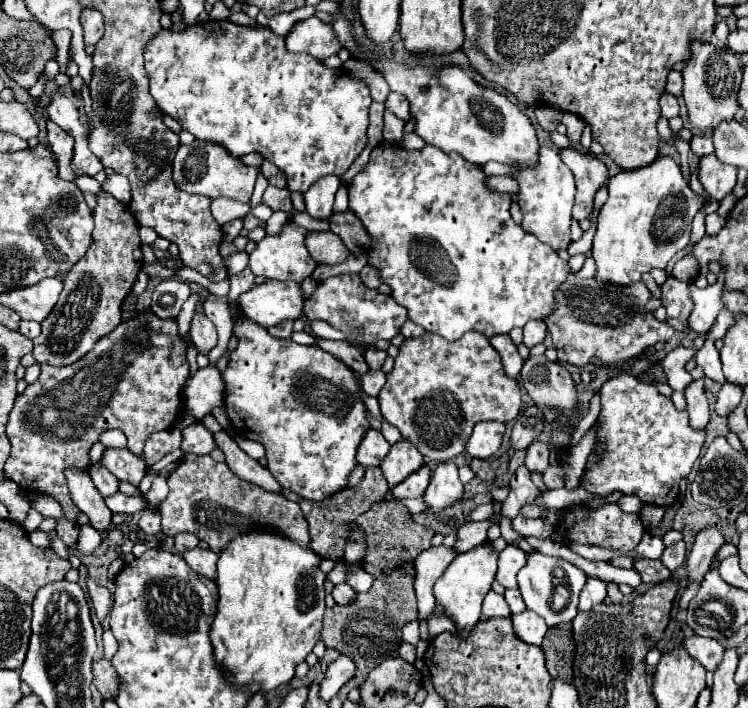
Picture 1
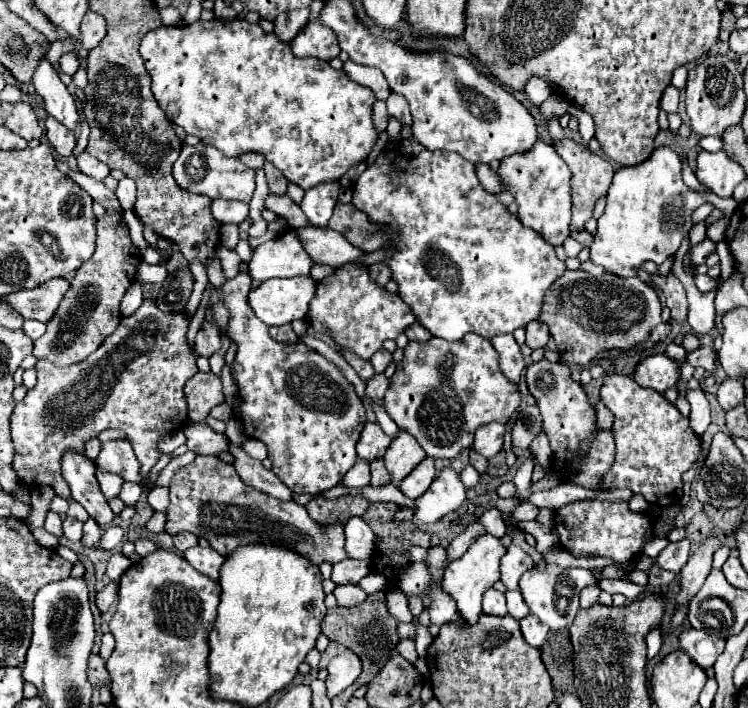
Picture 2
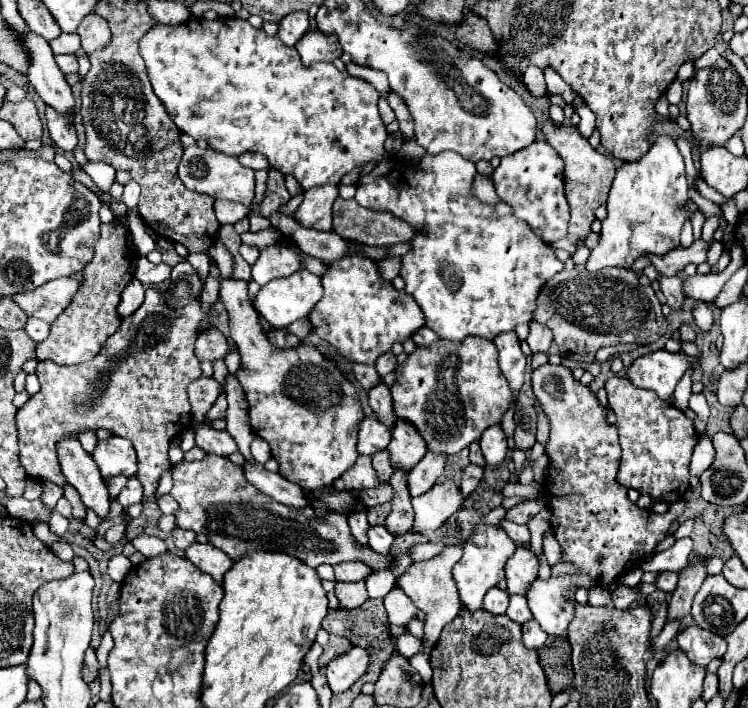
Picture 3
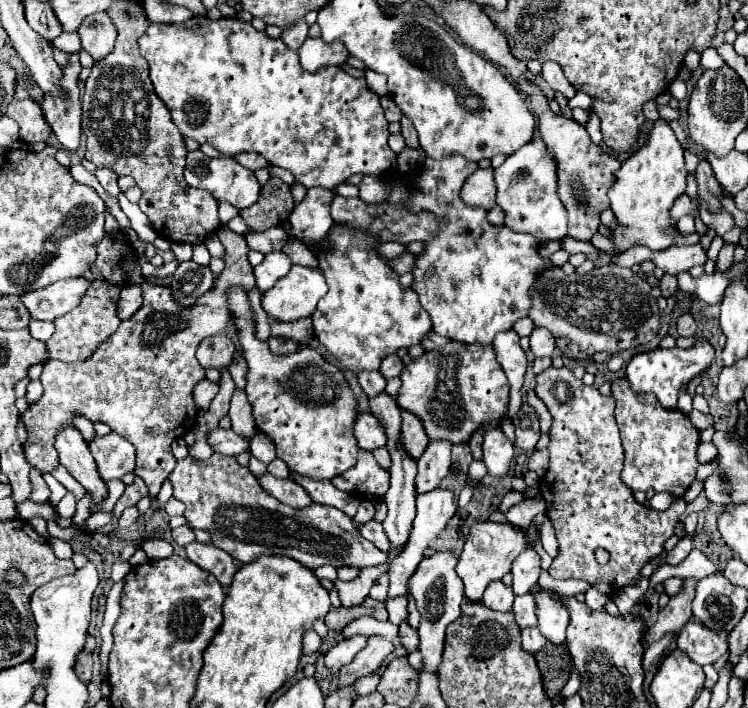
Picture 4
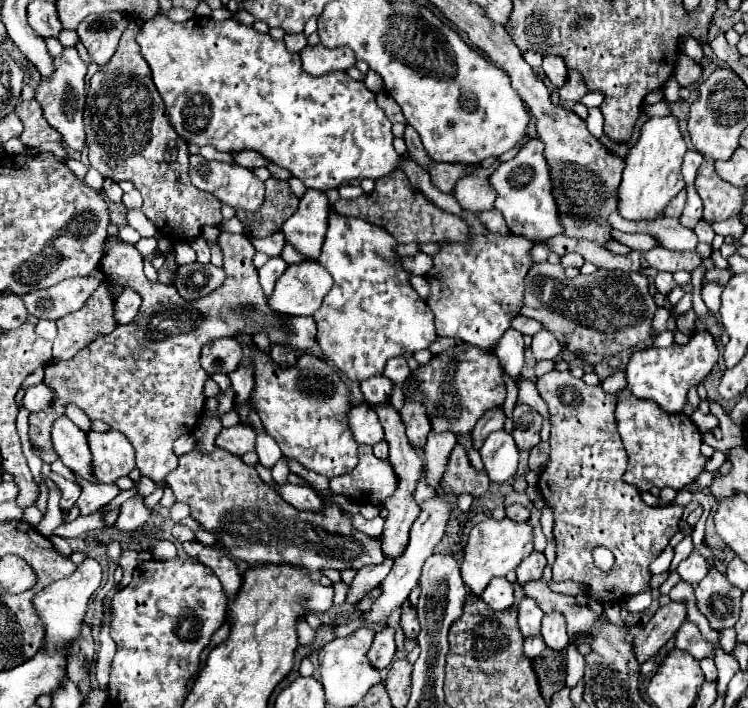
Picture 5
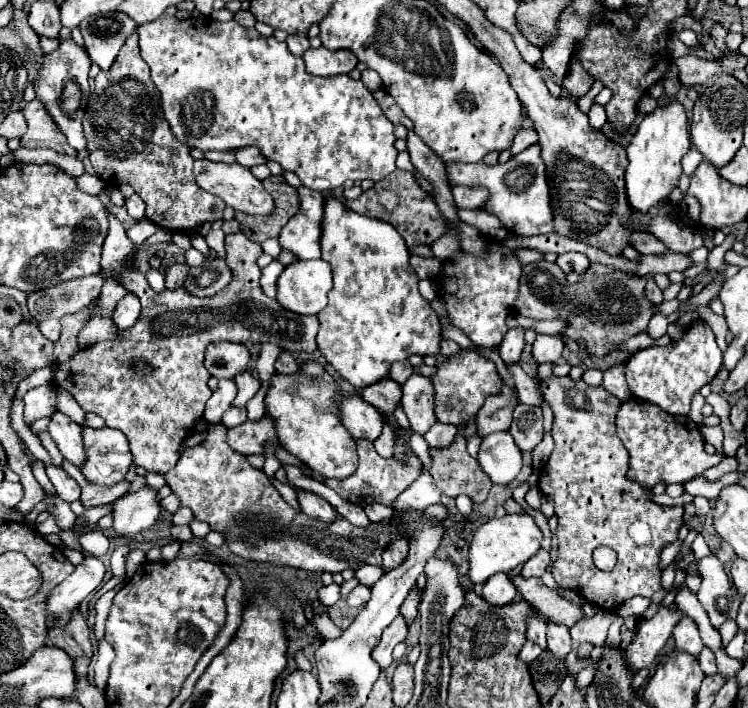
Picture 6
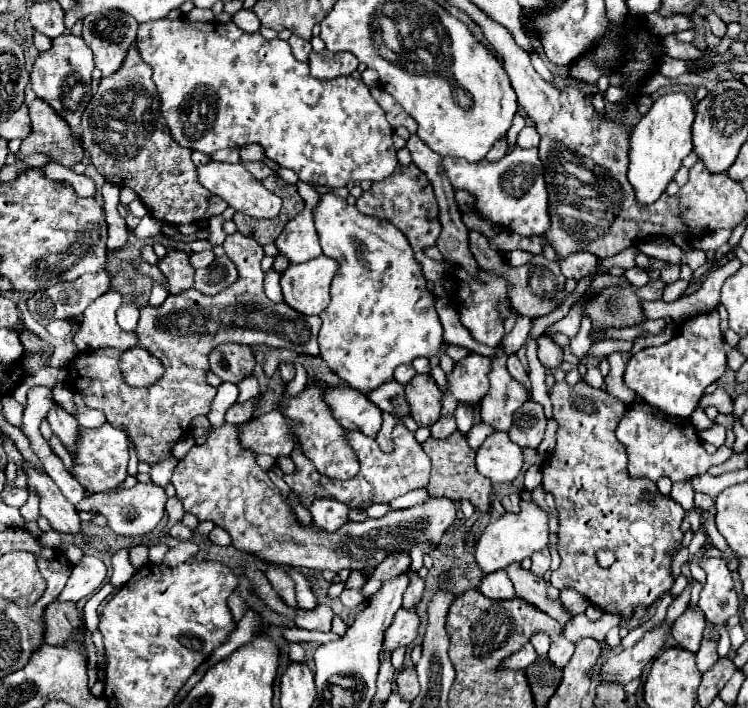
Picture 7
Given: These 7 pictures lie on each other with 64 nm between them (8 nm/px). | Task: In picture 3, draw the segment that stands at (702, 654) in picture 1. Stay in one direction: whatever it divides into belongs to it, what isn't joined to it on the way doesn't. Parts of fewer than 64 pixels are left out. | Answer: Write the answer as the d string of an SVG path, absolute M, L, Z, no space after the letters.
M696 624L686 626L676 640L688 658L698 666L708 666L714 658L726 654L726 640L710 630L702 630Z

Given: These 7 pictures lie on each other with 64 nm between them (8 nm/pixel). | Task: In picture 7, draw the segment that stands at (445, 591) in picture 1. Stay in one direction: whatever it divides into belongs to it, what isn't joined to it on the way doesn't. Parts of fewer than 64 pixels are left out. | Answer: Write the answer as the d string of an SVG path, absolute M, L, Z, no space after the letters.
M522 500L518 514L506 512L498 520L490 522L476 544L476 562L480 564L482 572L490 574L490 572L502 570L512 562L522 562L524 558L532 556L534 552L544 550L548 546L548 538L550 538L548 520L550 520L550 514L546 510L542 510L536 502Z

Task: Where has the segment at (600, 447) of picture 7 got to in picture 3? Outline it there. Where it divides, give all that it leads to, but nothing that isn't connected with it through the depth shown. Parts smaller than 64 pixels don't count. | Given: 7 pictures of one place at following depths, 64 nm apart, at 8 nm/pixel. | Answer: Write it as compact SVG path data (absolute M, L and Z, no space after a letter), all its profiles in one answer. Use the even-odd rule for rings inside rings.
M552 364L536 368L532 388L550 418L546 454L552 474L548 474L544 492L552 510L552 530L564 550L560 562L552 566L552 576L582 574L598 584L612 584L638 568L642 558L654 554L658 542L668 536L670 524L682 516L684 500L672 504L664 514L630 502L628 490L616 482L622 450L618 430L606 420L610 406L602 406L596 394L572 376L570 368ZM598 556L604 560L598 562Z

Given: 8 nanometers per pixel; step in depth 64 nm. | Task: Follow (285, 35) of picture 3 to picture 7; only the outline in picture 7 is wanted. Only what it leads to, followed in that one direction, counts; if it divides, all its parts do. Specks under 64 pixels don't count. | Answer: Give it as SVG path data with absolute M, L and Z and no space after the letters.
M292 36L292 38L288 40L288 44L292 46L292 54L294 54L296 60L300 60L300 62L308 62L308 56L310 56L310 52L312 52L310 42L300 40L298 36Z

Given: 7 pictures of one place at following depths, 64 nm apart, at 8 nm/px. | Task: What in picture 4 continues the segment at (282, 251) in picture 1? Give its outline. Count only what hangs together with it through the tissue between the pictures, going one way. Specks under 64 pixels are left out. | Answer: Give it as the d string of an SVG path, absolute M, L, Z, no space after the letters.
M284 252L266 254L264 262L254 268L254 276L256 276L256 284L258 284L260 292L268 292L276 284L276 280L286 276L290 266L292 264L290 264L290 260L286 258Z

